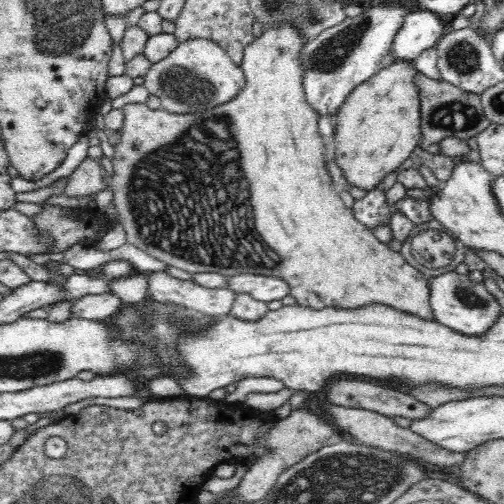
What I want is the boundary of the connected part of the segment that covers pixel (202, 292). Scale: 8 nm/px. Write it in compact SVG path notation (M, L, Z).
M170 273L148 275L148 296L154 301L172 303L200 316L216 317L231 312L236 292L226 288L206 288L193 280L180 280Z

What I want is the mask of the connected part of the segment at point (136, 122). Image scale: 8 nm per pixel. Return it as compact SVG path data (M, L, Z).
M280 20L280 22L264 26L262 34L254 37L243 50L244 56L240 67L244 71L244 88L240 89L233 100L208 111L177 114L162 108L149 110L146 104L126 104L121 109L123 113L122 142L115 147L114 178L108 177L107 180L107 188L114 190L114 198L111 202L114 202L120 219L115 221L114 217L103 216L108 219L108 223L111 223L111 227L117 222L124 227L128 235L128 243L154 258L167 262L170 267L175 266L180 270L193 273L215 272L230 277L242 273L279 276L289 284L291 288L289 293L297 298L298 305L310 308L320 309L326 306L358 308L368 302L382 303L426 320L434 320L429 303L429 279L424 278L424 274L412 267L399 252L392 251L386 243L382 243L365 224L356 220L352 211L345 207L340 194L334 191L334 183L325 158L325 143L319 134L320 115L312 109L304 92L305 68L301 60L301 52L308 40L297 28L296 23L289 22L289 20Z

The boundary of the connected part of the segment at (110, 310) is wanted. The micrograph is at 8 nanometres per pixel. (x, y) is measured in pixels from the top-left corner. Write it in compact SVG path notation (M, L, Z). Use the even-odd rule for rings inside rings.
M113 292L86 295L73 301L71 316L86 320L105 320L114 316L123 304L123 300Z

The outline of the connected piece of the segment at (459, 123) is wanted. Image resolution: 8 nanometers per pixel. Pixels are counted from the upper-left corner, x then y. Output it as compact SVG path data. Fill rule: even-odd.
M416 70L412 81L418 87L421 109L421 138L419 145L426 149L432 144L440 143L444 138L455 137L470 139L476 137L490 126L490 120L484 115L478 94L464 92L456 86L438 79L428 78Z

